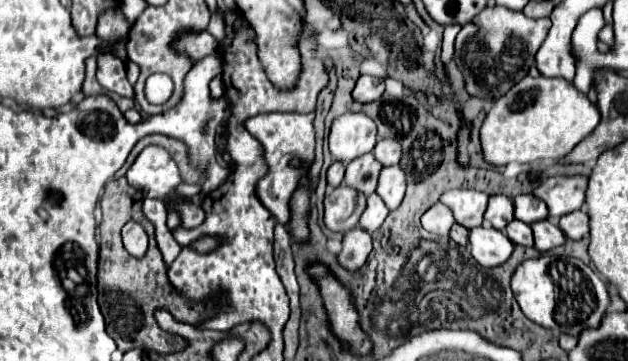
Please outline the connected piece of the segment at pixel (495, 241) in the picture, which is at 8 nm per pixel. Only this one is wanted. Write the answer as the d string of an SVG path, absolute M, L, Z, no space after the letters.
M475 227L469 233L471 255L483 267L497 267L505 263L513 253L513 243L505 233L493 227Z

